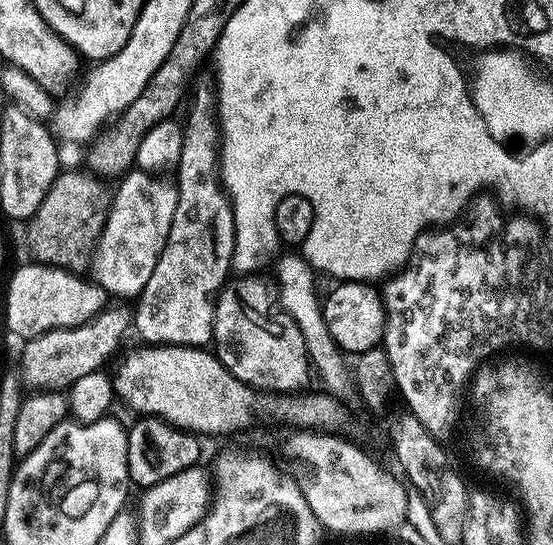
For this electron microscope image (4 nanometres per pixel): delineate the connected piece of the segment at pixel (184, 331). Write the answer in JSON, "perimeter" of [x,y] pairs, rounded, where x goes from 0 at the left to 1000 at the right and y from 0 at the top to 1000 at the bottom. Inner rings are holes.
{"perimeter":[[[360,183],[345,215],[331,228],[327,297],[320,310],[324,361],[320,385],[313,385],[313,415],[306,422],[298,459],[291,459],[291,473],[284,488],[277,488],[277,505],[269,508],[269,517],[262,517],[259,534],[248,545],[251,560],[242,560],[241,565],[242,607],[251,607],[251,617],[259,622],[253,626],[268,633],[324,631],[331,639],[367,639],[383,629],[392,538],[410,519],[420,497],[418,475],[425,444],[421,385],[396,319],[398,270],[400,251],[383,185],[380,191],[374,183]]]}

